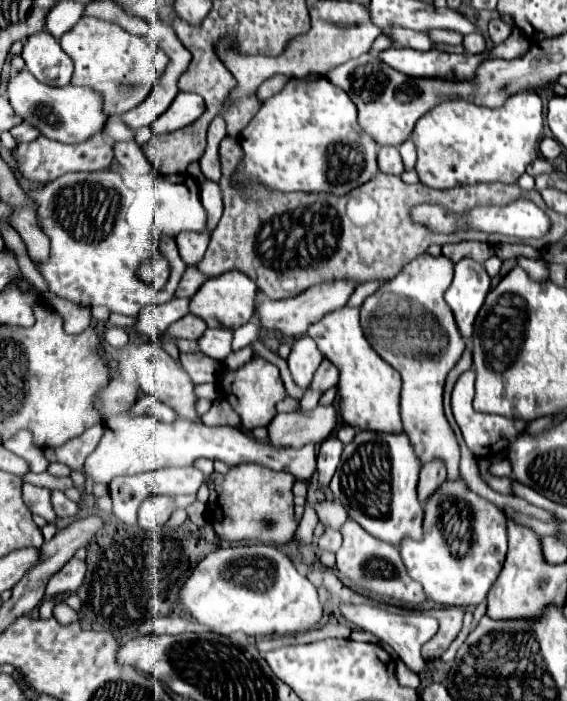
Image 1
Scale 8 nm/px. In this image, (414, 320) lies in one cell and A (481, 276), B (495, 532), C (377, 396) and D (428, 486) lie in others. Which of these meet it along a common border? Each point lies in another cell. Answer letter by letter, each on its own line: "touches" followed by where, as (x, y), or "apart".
A: touches (451, 308)
B: touches (454, 480)
C: touches (387, 362)
D: touches (442, 463)

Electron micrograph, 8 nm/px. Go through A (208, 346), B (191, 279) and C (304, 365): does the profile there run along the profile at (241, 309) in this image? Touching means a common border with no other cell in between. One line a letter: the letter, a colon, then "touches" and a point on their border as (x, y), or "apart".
A: touches (220, 327)
B: touches (199, 288)
C: apart

